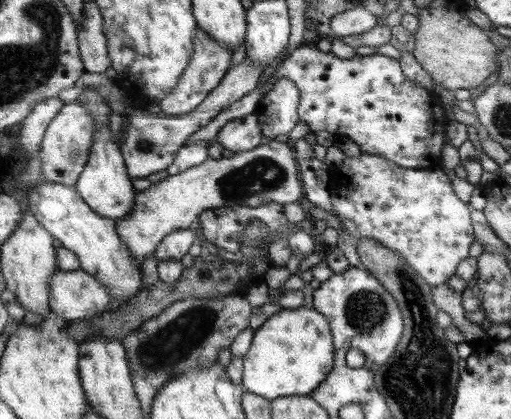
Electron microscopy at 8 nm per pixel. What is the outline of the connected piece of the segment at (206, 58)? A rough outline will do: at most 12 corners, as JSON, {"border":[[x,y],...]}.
{"border":[[198,25],[193,55],[158,101],[161,114],[199,107],[230,69],[232,51]]}

